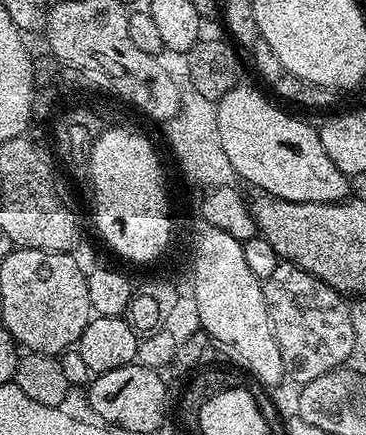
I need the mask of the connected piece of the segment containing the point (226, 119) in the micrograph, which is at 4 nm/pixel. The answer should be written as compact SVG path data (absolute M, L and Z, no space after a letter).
M238 83L231 91L227 91L227 95L223 95L221 100L216 102L219 139L222 140L223 150L226 151L236 176L241 181L245 180L247 184L261 189L257 191L262 194L278 197L280 201L331 203L346 200L350 196L350 178L341 173L339 167L331 163L327 151L323 151L320 132L314 126L312 129L307 122L284 113L280 109L282 108L280 104L274 103L260 88L258 89Z

